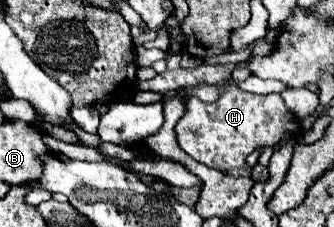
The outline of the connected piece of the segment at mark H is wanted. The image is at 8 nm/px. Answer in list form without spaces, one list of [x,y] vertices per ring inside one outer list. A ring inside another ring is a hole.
[[[237,86],[223,88],[217,102],[203,102],[197,96],[185,98],[185,114],[175,126],[177,142],[193,160],[209,168],[229,172],[245,166],[245,158],[261,146],[277,146],[287,134],[299,134],[301,120],[287,110],[279,94],[249,94]]]

